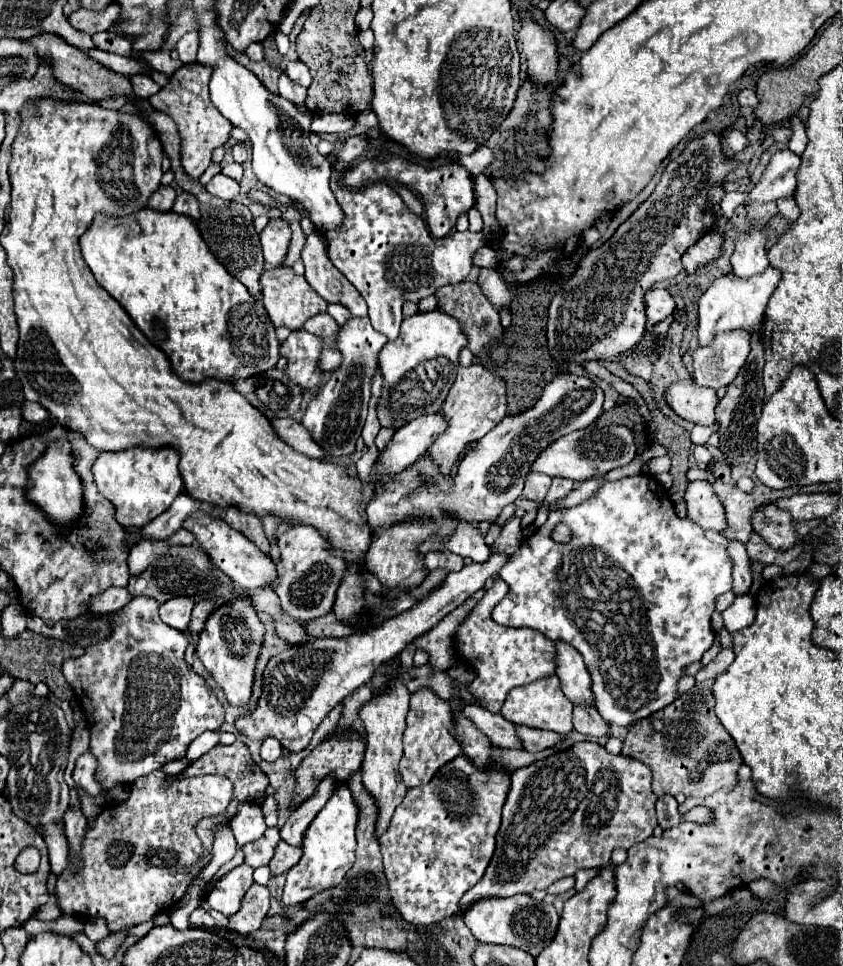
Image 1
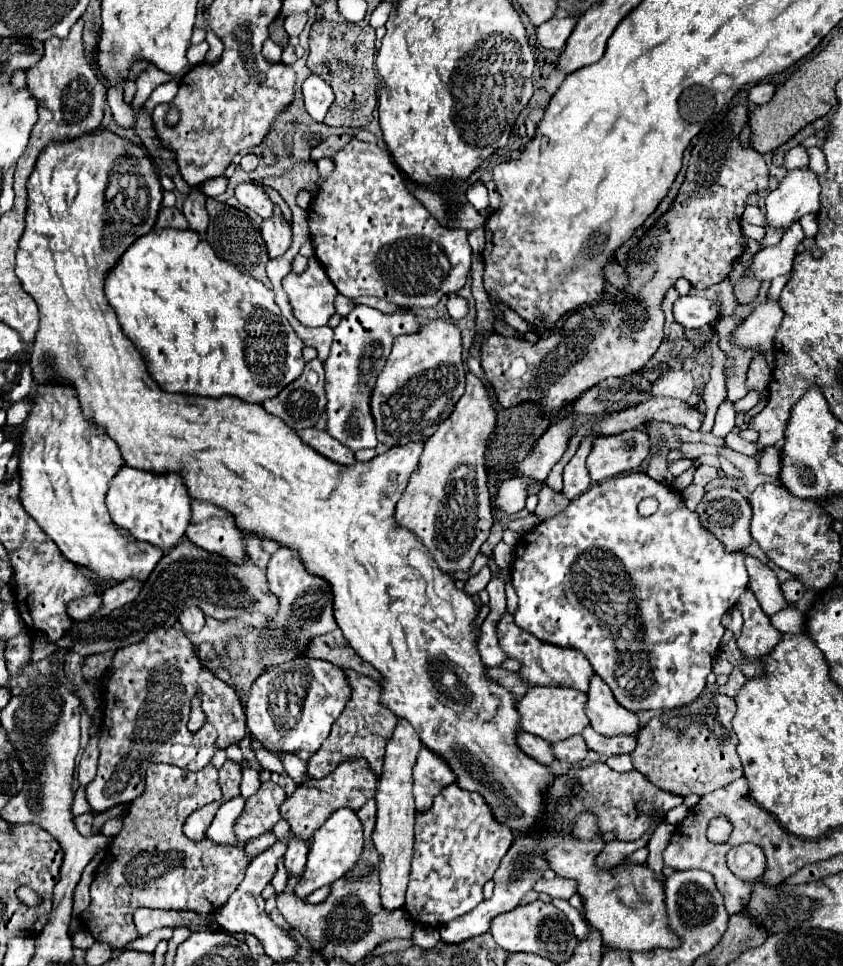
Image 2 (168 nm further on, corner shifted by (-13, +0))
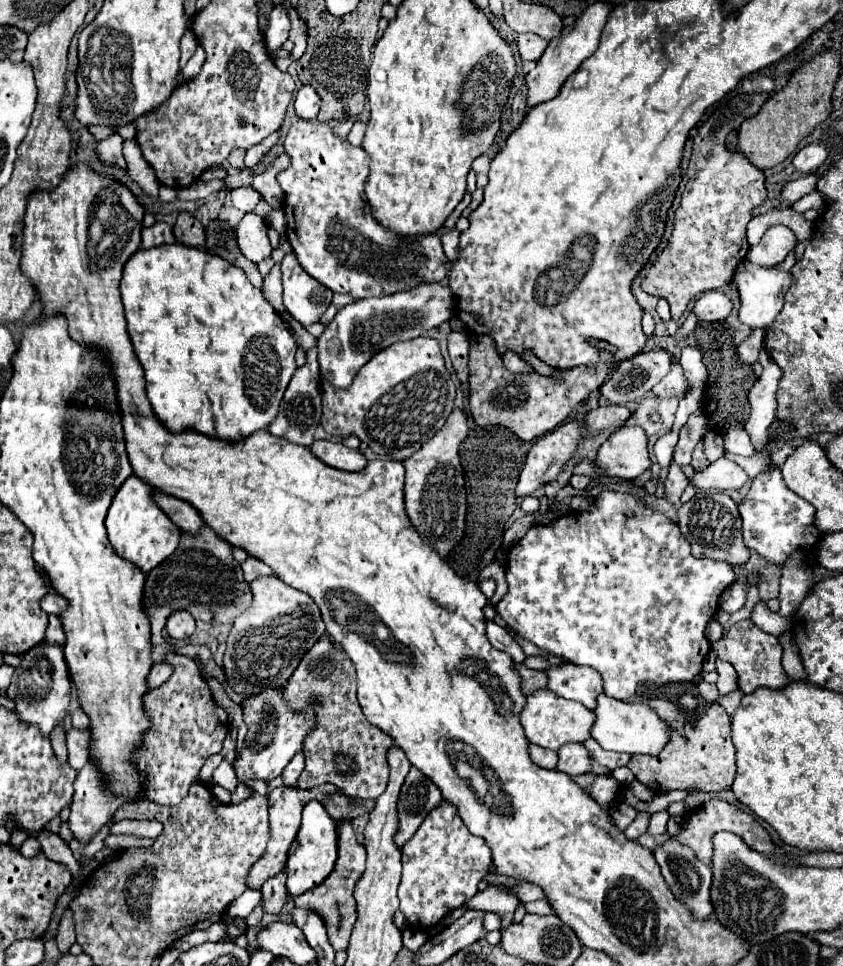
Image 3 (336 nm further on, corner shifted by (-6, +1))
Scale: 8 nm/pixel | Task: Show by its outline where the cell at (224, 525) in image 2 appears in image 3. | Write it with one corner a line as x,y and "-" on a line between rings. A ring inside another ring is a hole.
153,489
153,501
157,503
157,507
179,527
185,529
189,533
197,533
197,529
203,525
201,515
193,509
193,505
189,505
187,501
181,501
177,497
165,495
159,489

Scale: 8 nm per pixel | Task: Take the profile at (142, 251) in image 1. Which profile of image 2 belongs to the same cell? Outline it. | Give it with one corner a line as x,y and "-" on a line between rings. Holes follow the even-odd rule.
160,228
160,230
152,230
144,236
140,236
120,256
120,260
116,262
116,268
106,274
104,290
106,290
110,304
114,306
116,314
118,314
118,318
120,318
120,324
124,326
124,332
130,334
130,338
136,342
136,346
140,346
140,350
144,350
144,358
148,358
148,370
152,370
152,376
156,378
156,382
162,390
200,394
200,396
212,396
212,398
220,398
220,396
230,394
230,396
238,396
246,402
262,402
264,398
274,398
284,386
288,386
288,382
296,380
304,370
304,360
302,360
304,342
296,336
296,332
292,330
288,320
284,320
278,304
274,302
274,292
268,290
262,282
256,282
252,276
242,274
236,266
220,260
214,254
212,246
206,240
202,240
198,232
192,232
190,228
188,230

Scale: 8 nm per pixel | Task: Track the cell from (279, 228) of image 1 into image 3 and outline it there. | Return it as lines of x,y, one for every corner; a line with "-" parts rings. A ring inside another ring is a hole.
249,213
239,221
239,225
235,227
235,239
239,251
253,263
259,263
271,255
265,219
255,213

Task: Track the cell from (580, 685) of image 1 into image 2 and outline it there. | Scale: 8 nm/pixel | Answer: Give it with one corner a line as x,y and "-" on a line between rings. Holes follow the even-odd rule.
598,674
590,678
586,696
588,696
586,716
590,718
590,724
596,732
604,736
638,732
638,716
628,714
628,710
624,710
616,702
612,690
606,686
604,680
600,680

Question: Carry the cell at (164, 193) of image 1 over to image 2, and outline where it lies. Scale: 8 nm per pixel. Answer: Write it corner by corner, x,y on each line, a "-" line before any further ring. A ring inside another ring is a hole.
172,206
172,208
162,208
158,212
158,220
156,220
156,228
188,228
184,214

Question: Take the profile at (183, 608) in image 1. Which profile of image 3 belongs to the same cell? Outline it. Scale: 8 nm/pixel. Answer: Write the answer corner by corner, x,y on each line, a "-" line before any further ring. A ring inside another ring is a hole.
175,611
175,613
169,615
165,629
167,629
169,637
175,639
175,641
187,639
187,637
191,637
193,631
195,631
193,615
191,615
189,611

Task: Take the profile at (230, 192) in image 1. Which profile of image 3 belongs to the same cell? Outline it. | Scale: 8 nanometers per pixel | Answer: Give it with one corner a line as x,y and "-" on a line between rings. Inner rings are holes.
239,187
239,189
231,191
233,205
243,213
251,213
255,209
255,205
259,203
259,199
261,199
261,195
253,187

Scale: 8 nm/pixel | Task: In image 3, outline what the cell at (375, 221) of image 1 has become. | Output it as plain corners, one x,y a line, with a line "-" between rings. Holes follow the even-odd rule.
297,121
285,137
285,151
291,155
291,165
277,175
277,183
285,193
285,219
287,219
287,241
299,261
299,265
315,277
319,283
329,287
333,293
347,293
355,299
383,297
397,291
411,289
419,283
441,283
447,275
449,259
443,253
439,235
425,237
397,237
389,229
377,225
365,205
365,177
369,175
369,155
361,147
353,147
347,139
333,135
325,123

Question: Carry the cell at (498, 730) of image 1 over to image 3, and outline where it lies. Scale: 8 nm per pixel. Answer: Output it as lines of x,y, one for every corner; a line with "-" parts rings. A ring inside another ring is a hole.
531,745
529,749
531,749
529,753
531,753
531,759
533,759
535,765
539,765
543,769
555,769
557,767
557,753
555,751
541,749
541,747
535,747
535,745

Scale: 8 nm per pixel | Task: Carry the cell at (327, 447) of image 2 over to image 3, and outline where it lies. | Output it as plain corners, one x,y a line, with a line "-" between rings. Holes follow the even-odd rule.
315,441
311,445
311,451
323,463
327,463
329,467
335,467
335,469
341,469
341,471
361,471
369,463
359,449
349,449
343,443

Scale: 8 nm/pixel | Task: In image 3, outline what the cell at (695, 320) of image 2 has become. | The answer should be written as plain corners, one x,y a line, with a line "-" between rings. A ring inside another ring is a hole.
709,291
695,301
691,311
699,321
723,321
731,313
731,309
733,303
723,291

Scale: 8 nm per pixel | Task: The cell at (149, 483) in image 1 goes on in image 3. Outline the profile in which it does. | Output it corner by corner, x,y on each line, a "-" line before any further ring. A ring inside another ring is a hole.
131,475
113,497
105,527
113,553
125,561
131,561
143,573
149,573
161,565
177,549
181,535
179,527
173,525
173,521
169,521
169,517
165,517
165,513
161,513
161,509
151,499
151,487
135,475

